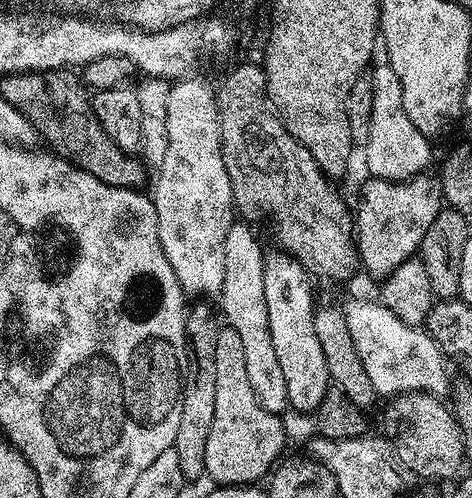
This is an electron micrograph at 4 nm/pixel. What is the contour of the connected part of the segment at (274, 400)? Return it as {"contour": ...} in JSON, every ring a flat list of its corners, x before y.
{"contour":[[235,221,227,233,227,241,223,245,223,289,219,296,222,311,220,314,223,319,225,314,224,322,231,329,235,329,235,333,239,333,243,344,243,358,247,364,247,381,251,381,251,393,255,393,255,401,259,401,263,409,281,415,289,407,287,385,283,382,283,369,275,357,275,345,271,342,271,325,267,325,267,300,263,298,263,269,266,252,261,251,261,243,253,236,252,230,254,231,252,226]]}

